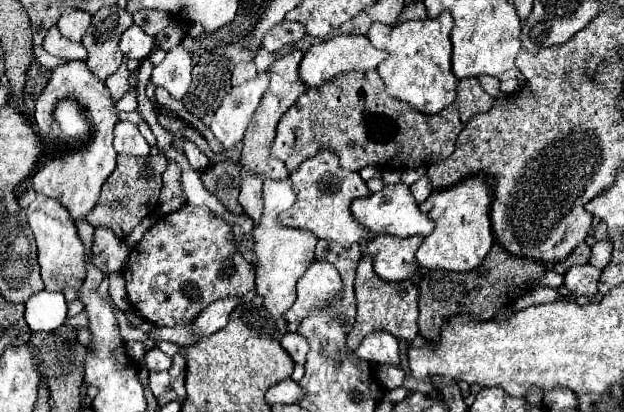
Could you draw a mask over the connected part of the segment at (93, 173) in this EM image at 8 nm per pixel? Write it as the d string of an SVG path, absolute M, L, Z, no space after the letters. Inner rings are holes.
M71 60L53 70L45 90L35 102L35 126L39 134L41 134L43 122L53 122L53 110L57 102L65 98L73 98L85 108L87 118L91 120L91 128L93 128L91 142L83 144L81 148L67 150L61 156L55 156L51 160L45 160L43 168L39 168L33 176L33 188L35 192L41 192L49 198L59 200L69 210L73 222L79 222L79 220L85 220L87 214L95 208L103 182L109 178L109 174L117 166L117 152L113 148L113 128L119 122L119 116L117 116L115 102L111 100L111 94L105 83L87 68L85 62Z

